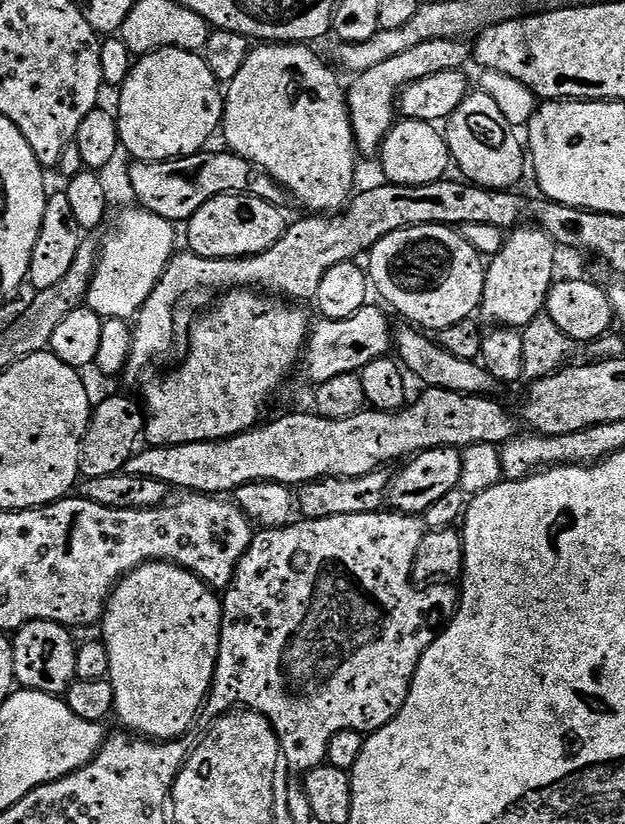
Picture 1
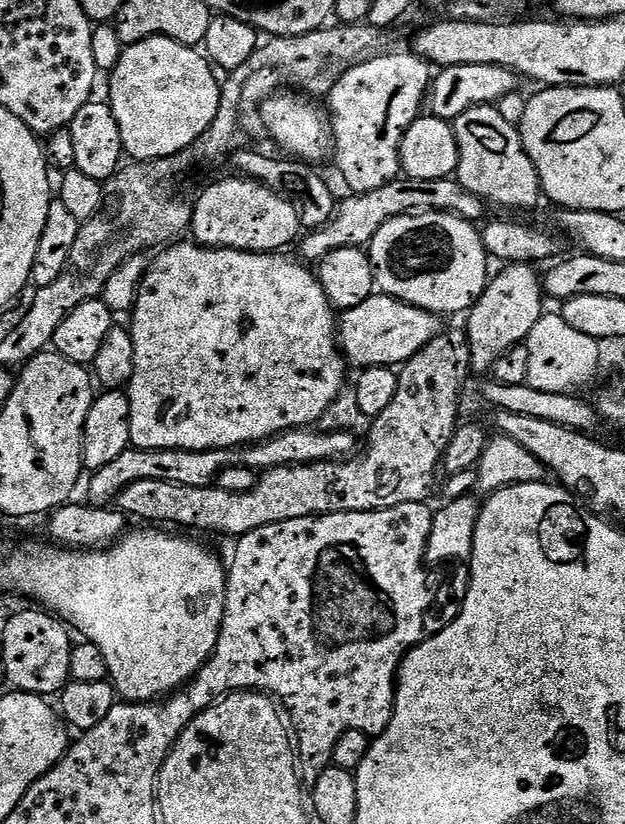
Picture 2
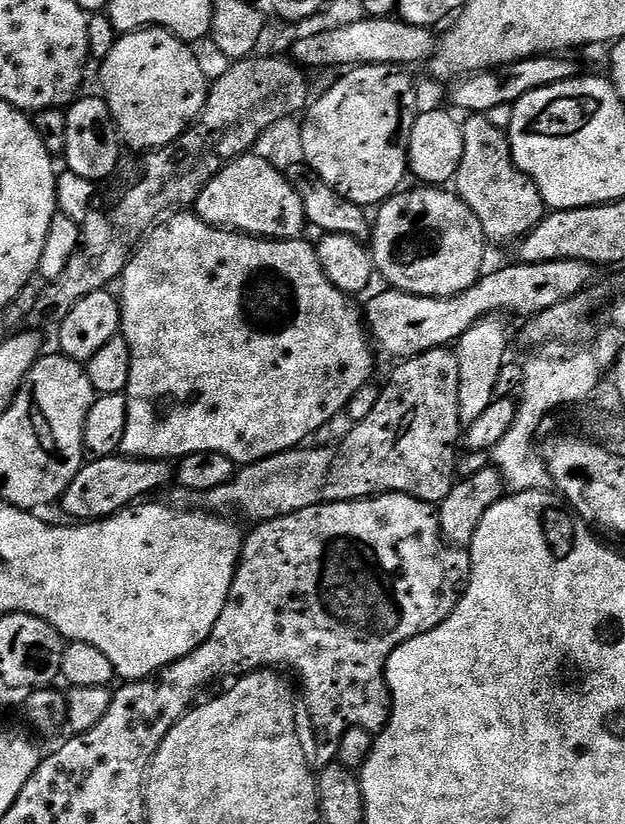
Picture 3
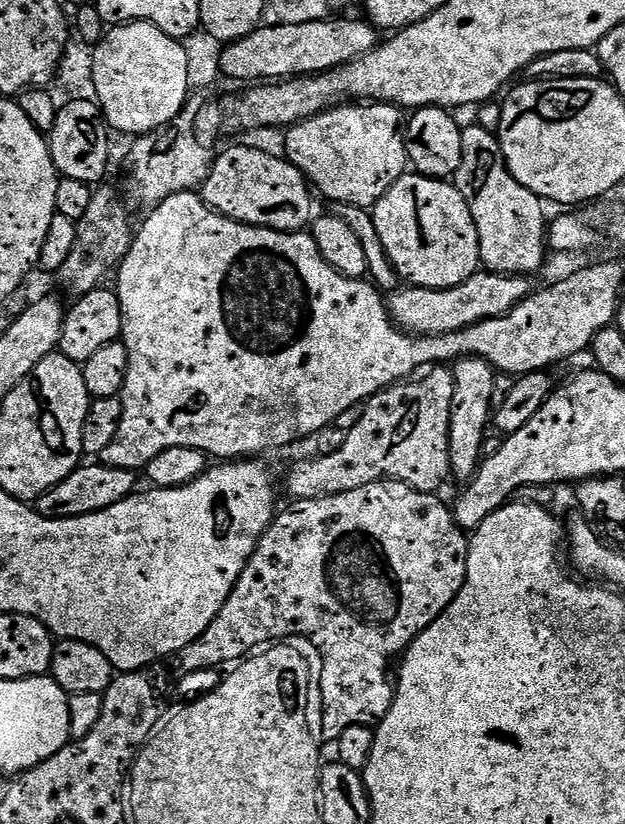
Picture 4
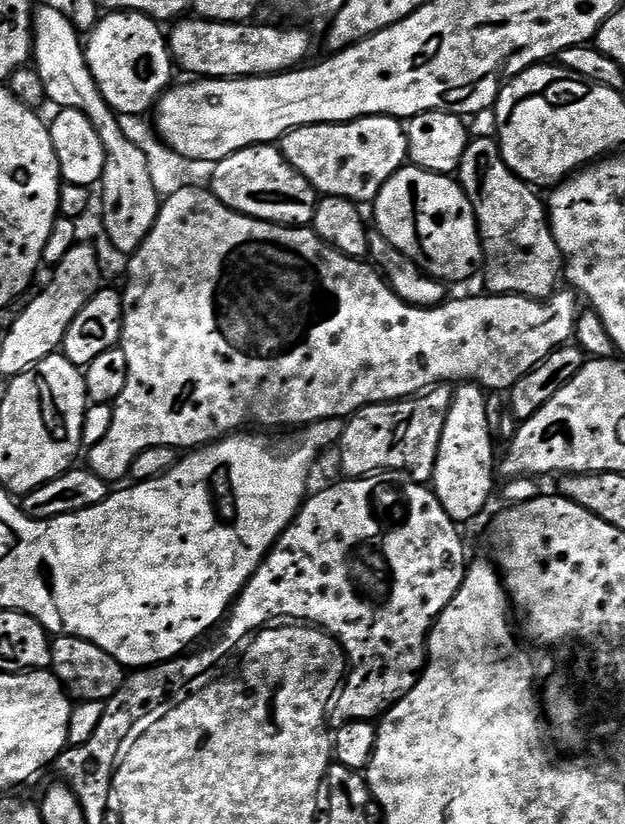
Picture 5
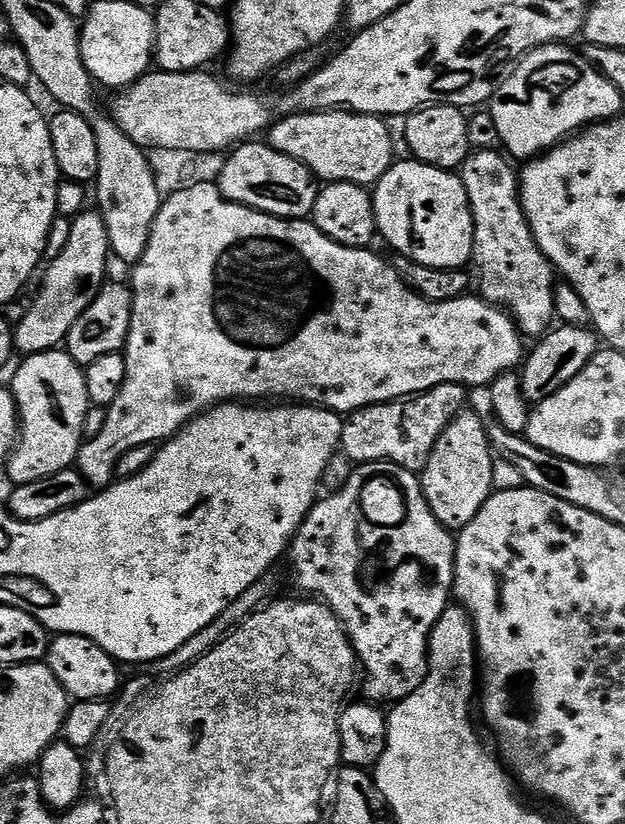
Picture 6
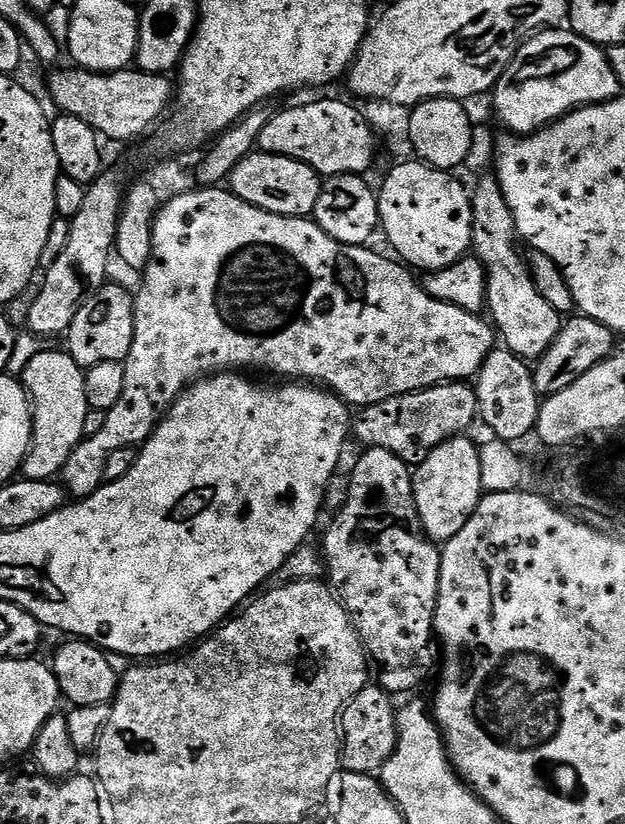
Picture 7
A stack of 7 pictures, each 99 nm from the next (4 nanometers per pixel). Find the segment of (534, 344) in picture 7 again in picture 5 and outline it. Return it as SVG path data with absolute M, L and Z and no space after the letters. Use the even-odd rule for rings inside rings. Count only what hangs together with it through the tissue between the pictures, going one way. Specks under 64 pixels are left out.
M472 138L462 154L458 183L470 198L476 225L484 245L482 276L488 279L487 291L502 296L529 296L547 300L557 291L565 271L564 257L552 236L545 201L536 197L537 189L520 180L506 166L500 145L493 138Z

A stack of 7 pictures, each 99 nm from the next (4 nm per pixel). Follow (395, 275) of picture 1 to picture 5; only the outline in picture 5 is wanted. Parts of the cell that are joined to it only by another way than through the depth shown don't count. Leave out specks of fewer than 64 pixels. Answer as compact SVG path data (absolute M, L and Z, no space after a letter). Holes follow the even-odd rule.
M405 166L382 186L374 201L375 231L380 232L406 258L437 280L468 280L481 271L484 245L476 225L470 198L451 175L427 172L424 168Z

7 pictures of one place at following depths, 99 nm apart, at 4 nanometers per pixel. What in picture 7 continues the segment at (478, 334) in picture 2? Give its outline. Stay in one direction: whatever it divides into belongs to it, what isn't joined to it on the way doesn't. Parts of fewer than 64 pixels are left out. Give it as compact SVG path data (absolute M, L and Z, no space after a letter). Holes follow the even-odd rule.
M471 435L455 436L434 451L429 452L427 458L421 464L415 465L412 472L412 489L414 490L414 502L418 510L418 518L424 527L424 533L434 542L447 542L466 526L468 519L474 514L474 510L480 505L480 500L486 495L482 484L482 461L479 458L480 449L477 442L471 440Z

